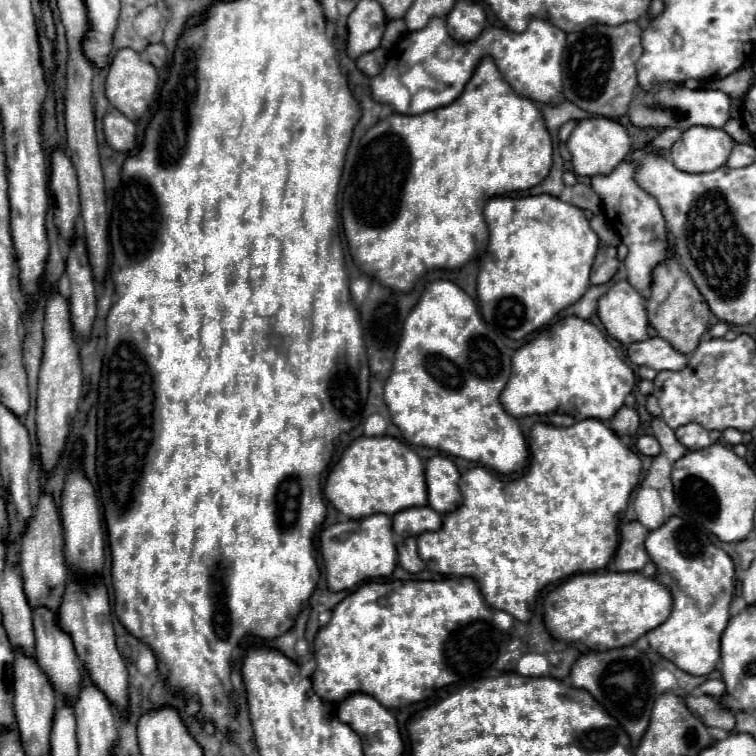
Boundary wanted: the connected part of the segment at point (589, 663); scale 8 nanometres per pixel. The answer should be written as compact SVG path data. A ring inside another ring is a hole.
M633 646L617 648L611 652L587 652L583 654L573 670L571 684L579 690L587 690L627 732L631 744L637 748L643 732L649 728L651 708L655 702L655 686L653 686L653 666L643 652L635 652Z

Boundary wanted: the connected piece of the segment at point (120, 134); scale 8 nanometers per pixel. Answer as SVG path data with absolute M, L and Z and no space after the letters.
M109 110L103 118L103 132L113 150L127 152L135 146L135 124L119 110Z

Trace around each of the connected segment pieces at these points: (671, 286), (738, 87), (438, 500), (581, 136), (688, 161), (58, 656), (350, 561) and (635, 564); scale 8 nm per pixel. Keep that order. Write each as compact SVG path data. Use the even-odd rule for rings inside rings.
M675 256L659 264L659 268L655 268L653 272L651 294L647 300L647 316L649 324L657 330L657 334L681 354L691 354L707 334L711 310L707 308L707 302L703 300L691 276L687 276L687 272L681 268Z
M745 64L741 66L739 70L735 70L733 74L721 78L721 80L715 80L715 82L705 82L703 88L719 88L723 92L727 92L729 96L741 96L747 86L749 86L749 80L753 76L753 70L751 70L751 64Z
M441 454L429 458L425 466L425 478L429 506L435 508L435 512L447 514L461 504L461 494L457 486L459 472L451 458Z
M599 116L599 118L579 120L567 140L567 148L573 156L571 158L573 170L577 176L597 176L597 174L607 174L611 172L611 168L621 164L631 152L631 142L629 142L627 130L617 120Z
M695 126L681 134L669 156L683 172L711 172L727 162L733 146L731 136L721 128Z
M37 606L33 612L33 628L35 628L35 658L47 672L51 672L51 680L55 680L55 690L67 696L67 702L75 700L75 692L79 692L81 684L81 664L73 646L71 636L61 628L55 612L47 606Z
M371 514L361 520L331 524L319 534L319 544L327 570L327 586L331 592L349 590L367 578L387 578L397 564L391 516L387 514Z
M627 522L621 526L621 544L611 564L615 572L639 572L649 562L649 556L643 548L647 532L649 530L639 522Z

